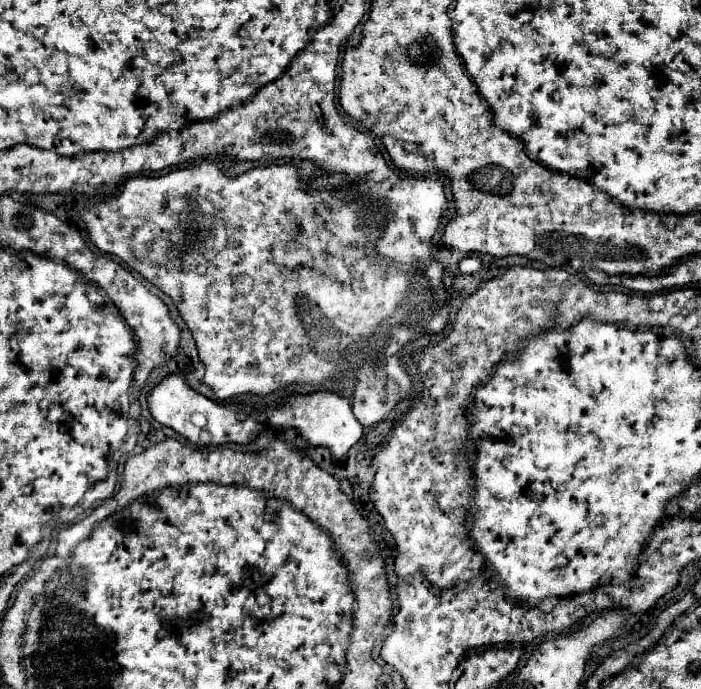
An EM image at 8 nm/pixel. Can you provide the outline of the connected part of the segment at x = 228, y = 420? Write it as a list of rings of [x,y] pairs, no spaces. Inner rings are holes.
[[[179,373],[167,375],[161,383],[157,383],[149,395],[147,395],[147,403],[149,403],[149,411],[151,415],[165,427],[175,429],[179,435],[183,435],[185,439],[189,439],[191,443],[199,443],[199,435],[201,431],[207,431],[211,435],[209,445],[225,445],[225,443],[249,443],[255,439],[257,433],[241,433],[241,423],[235,417],[237,405],[225,405],[225,403],[215,403],[211,399],[207,399],[205,395],[193,391],[187,383],[185,377]]]

